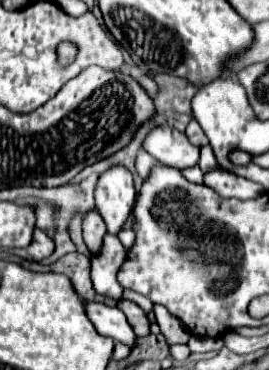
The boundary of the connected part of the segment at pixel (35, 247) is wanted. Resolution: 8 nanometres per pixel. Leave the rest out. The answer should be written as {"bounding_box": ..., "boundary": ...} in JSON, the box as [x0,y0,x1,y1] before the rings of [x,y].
{"bounding_box":[28,235,54,261],"boundary":[[[34,235],[32,243],[28,247],[28,255],[34,261],[42,261],[46,257],[50,257],[54,251],[54,241],[48,235]]]}

